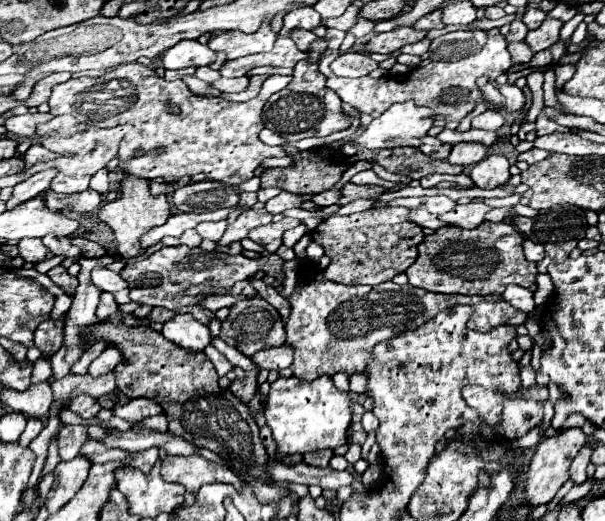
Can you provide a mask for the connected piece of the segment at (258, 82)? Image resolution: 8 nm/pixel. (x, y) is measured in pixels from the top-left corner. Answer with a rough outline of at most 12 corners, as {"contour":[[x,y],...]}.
{"contour":[[267,75],[250,77],[247,89],[240,93],[222,93],[228,101],[249,101],[261,89]]}

